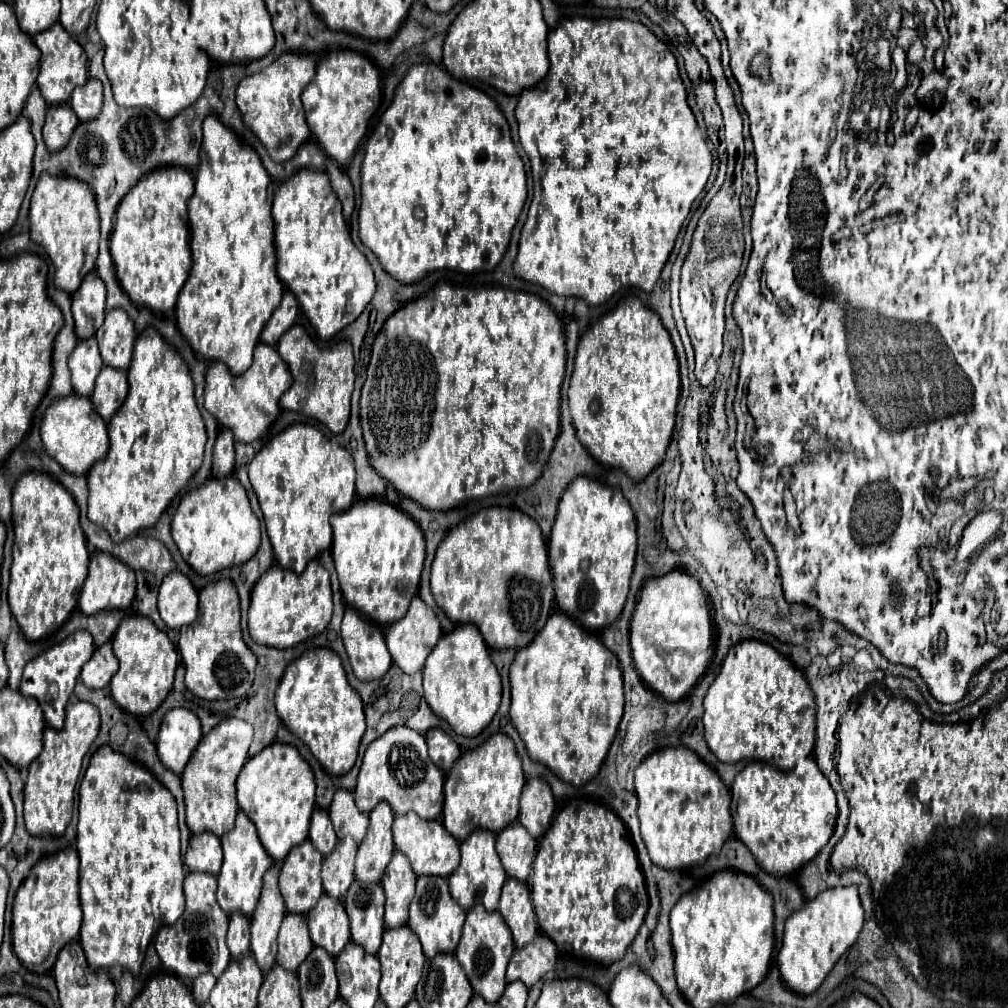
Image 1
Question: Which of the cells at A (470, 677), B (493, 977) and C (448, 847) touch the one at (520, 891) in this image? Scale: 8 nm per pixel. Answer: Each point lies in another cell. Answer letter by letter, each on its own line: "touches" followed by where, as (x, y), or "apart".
A: apart
B: touches (507, 927)
C: apart

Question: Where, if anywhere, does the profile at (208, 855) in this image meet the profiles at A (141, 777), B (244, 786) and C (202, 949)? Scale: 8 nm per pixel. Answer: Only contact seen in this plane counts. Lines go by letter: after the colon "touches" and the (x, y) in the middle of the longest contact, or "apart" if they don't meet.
A: touches (184, 865)
B: apart
C: touches (203, 872)

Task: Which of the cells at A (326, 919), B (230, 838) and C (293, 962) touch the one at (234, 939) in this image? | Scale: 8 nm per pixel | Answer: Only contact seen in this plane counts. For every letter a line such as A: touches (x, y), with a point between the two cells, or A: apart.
A: apart
B: touches (240, 913)
C: apart

